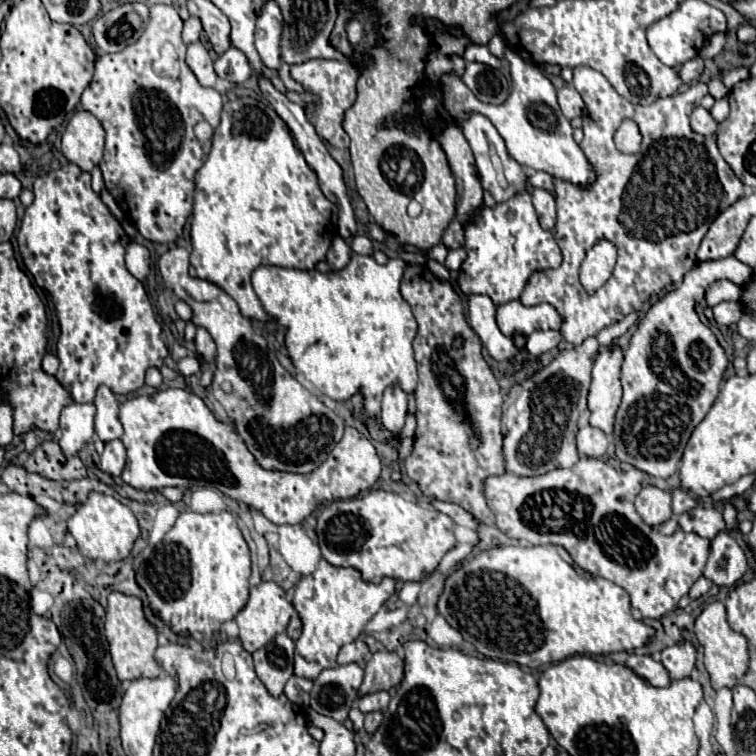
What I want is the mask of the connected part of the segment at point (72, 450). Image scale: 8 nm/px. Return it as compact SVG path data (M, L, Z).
M70 403L60 413L60 449L64 457L76 455L94 435L94 413L92 403Z

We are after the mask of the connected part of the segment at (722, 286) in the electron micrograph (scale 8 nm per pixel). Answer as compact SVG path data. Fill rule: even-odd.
M716 281L712 283L708 289L706 289L706 295L704 295L704 301L708 307L714 307L722 301L740 301L740 295L742 295L742 289L738 285L734 285L732 281Z

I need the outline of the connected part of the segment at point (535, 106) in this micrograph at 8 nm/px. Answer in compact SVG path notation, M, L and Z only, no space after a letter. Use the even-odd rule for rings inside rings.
M506 49L506 59L510 61L510 71L512 71L512 93L506 99L506 103L502 105L482 103L462 83L460 77L444 75L440 77L440 87L442 87L442 103L446 111L452 117L456 117L456 121L462 121L466 117L466 111L478 111L486 115L492 121L492 125L498 129L498 133L504 137L508 153L520 165L530 167L534 171L544 171L556 179L564 179L580 187L590 187L596 181L594 167L584 157L582 149L572 137L572 125L558 107L554 85L550 83L550 79L544 75L540 67L534 67L532 63L524 61L518 53Z

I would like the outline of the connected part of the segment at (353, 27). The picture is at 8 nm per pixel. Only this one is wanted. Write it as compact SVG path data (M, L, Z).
M350 19L350 21L348 21L346 31L348 31L348 39L350 39L350 43L358 49L358 45L360 45L360 41L362 41L362 37L364 37L362 23L360 23L358 19Z

